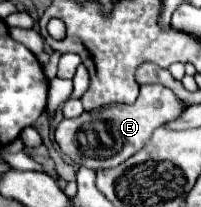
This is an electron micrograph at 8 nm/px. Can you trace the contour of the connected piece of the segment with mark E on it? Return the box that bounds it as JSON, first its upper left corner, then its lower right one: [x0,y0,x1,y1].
[55,84,185,168]

